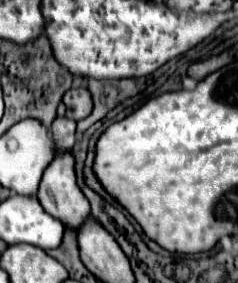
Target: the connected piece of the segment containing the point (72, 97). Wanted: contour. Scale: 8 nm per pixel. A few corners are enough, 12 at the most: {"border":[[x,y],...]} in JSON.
{"border":[[82,85],[62,101],[66,117],[80,121],[92,113],[92,95]]}

